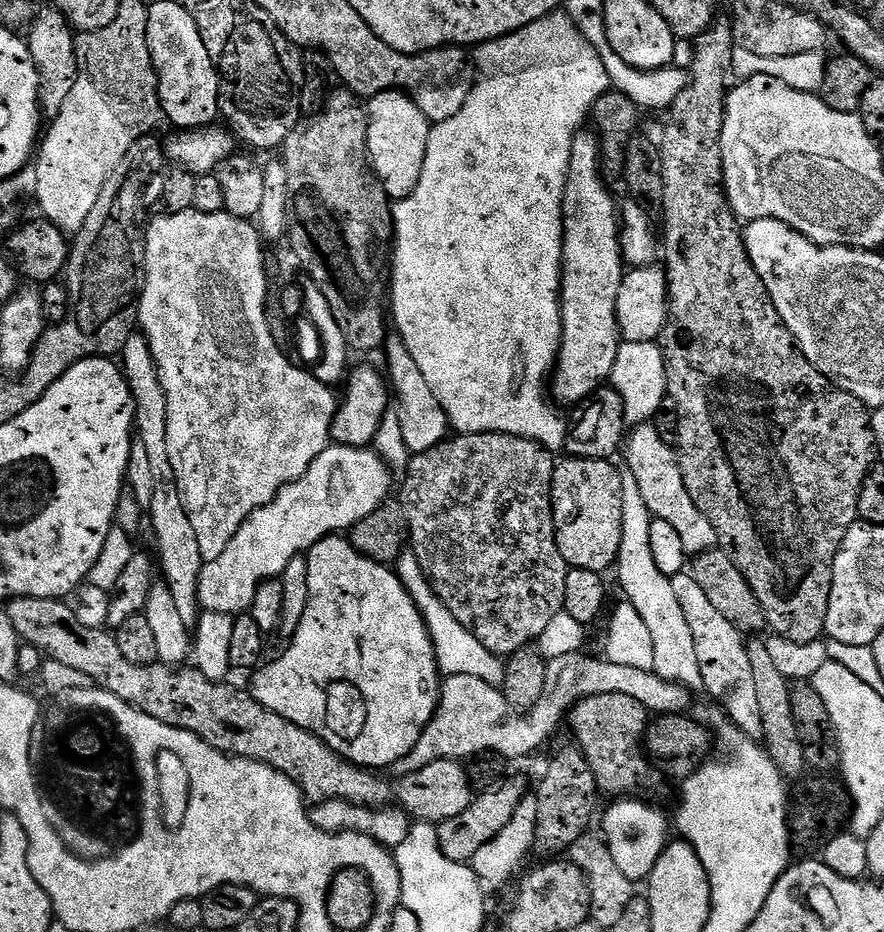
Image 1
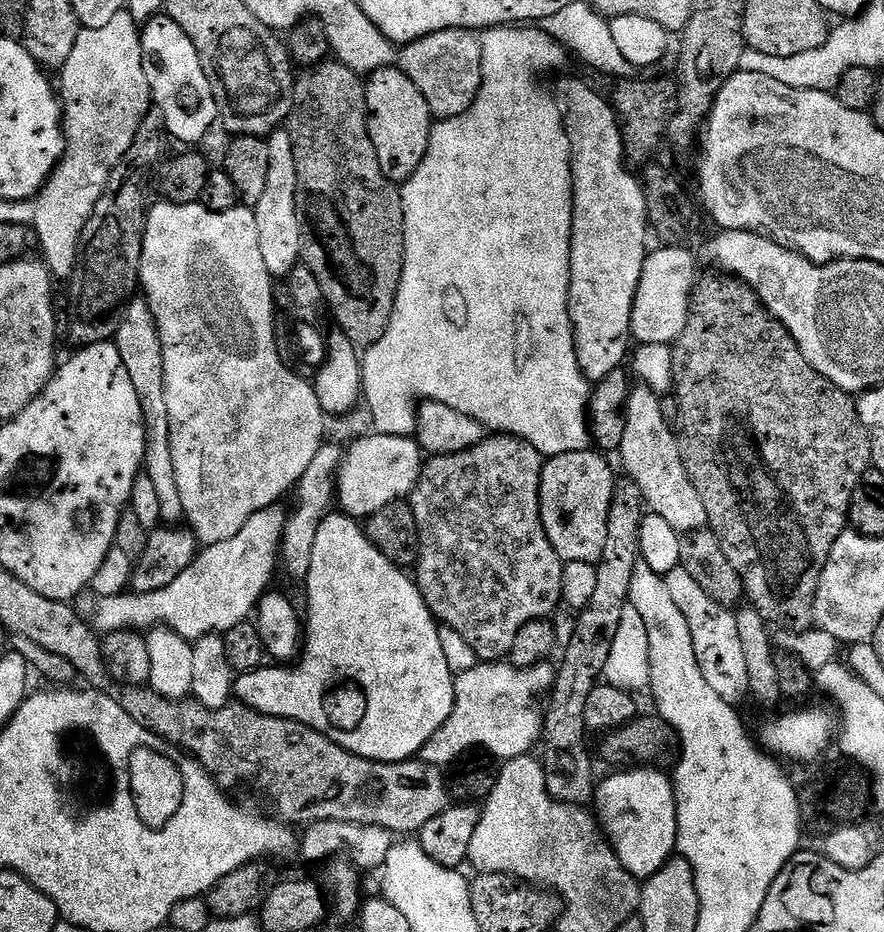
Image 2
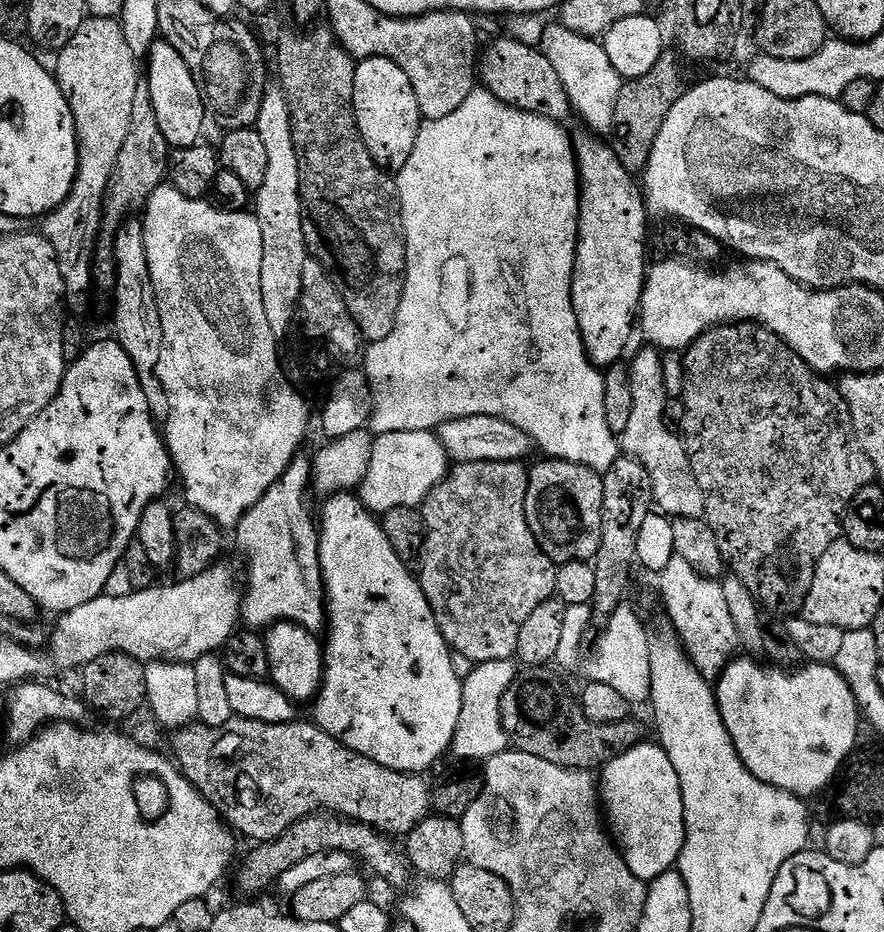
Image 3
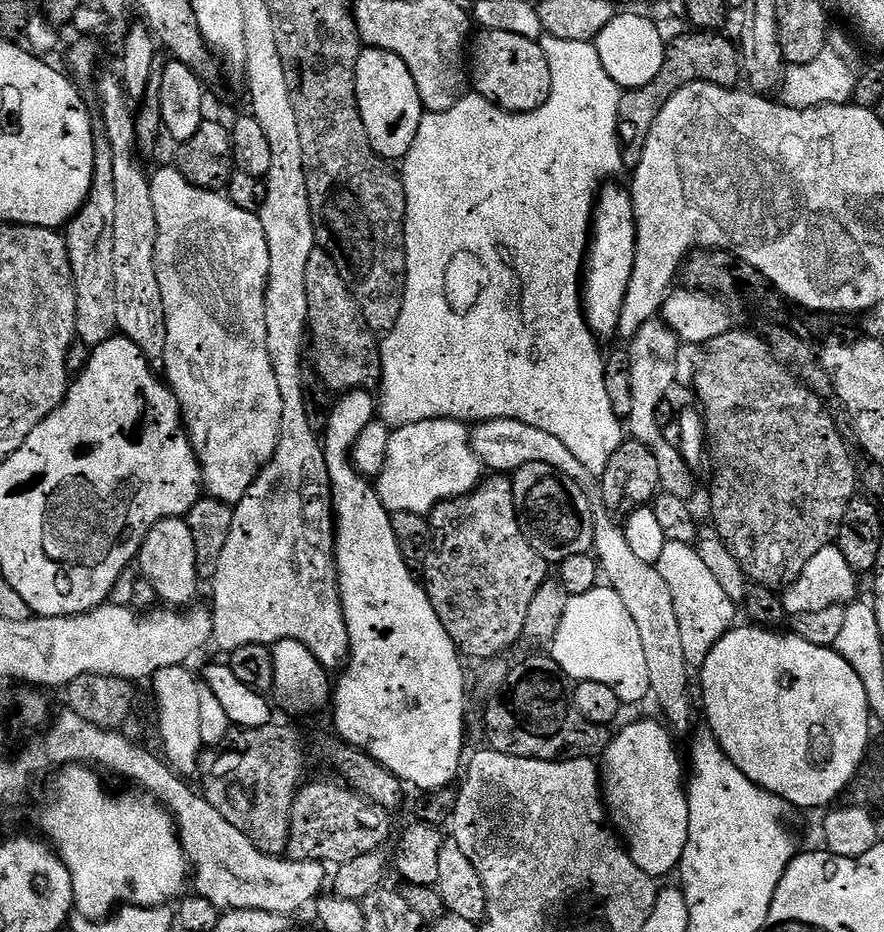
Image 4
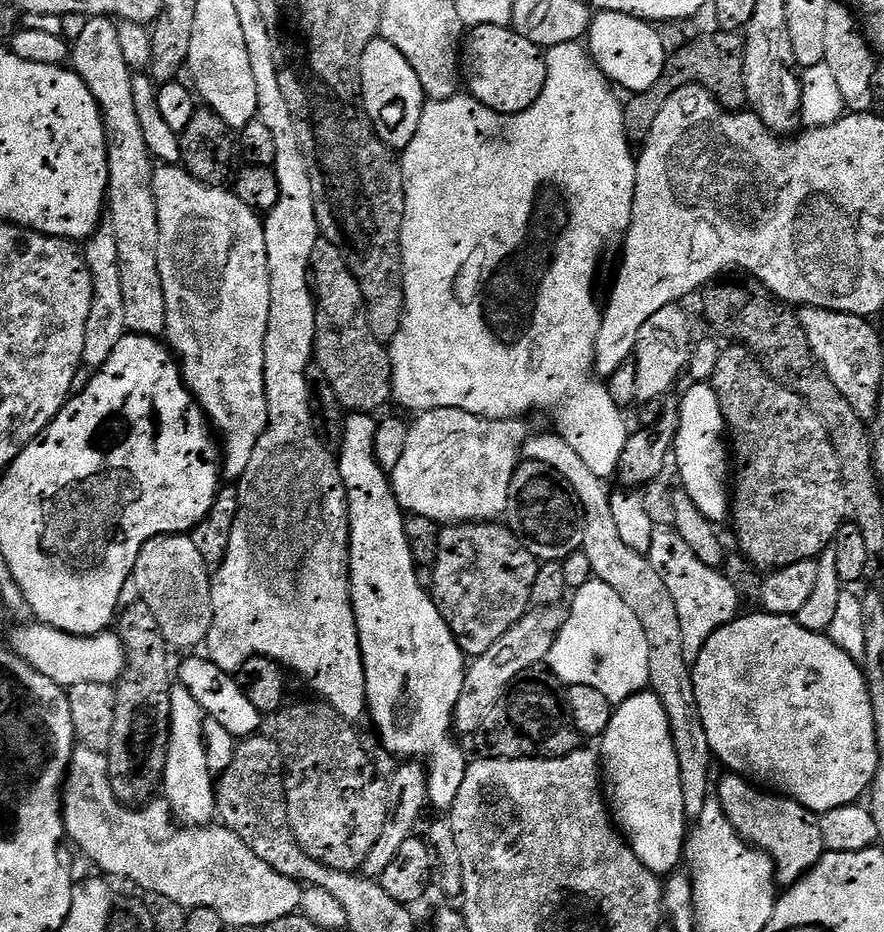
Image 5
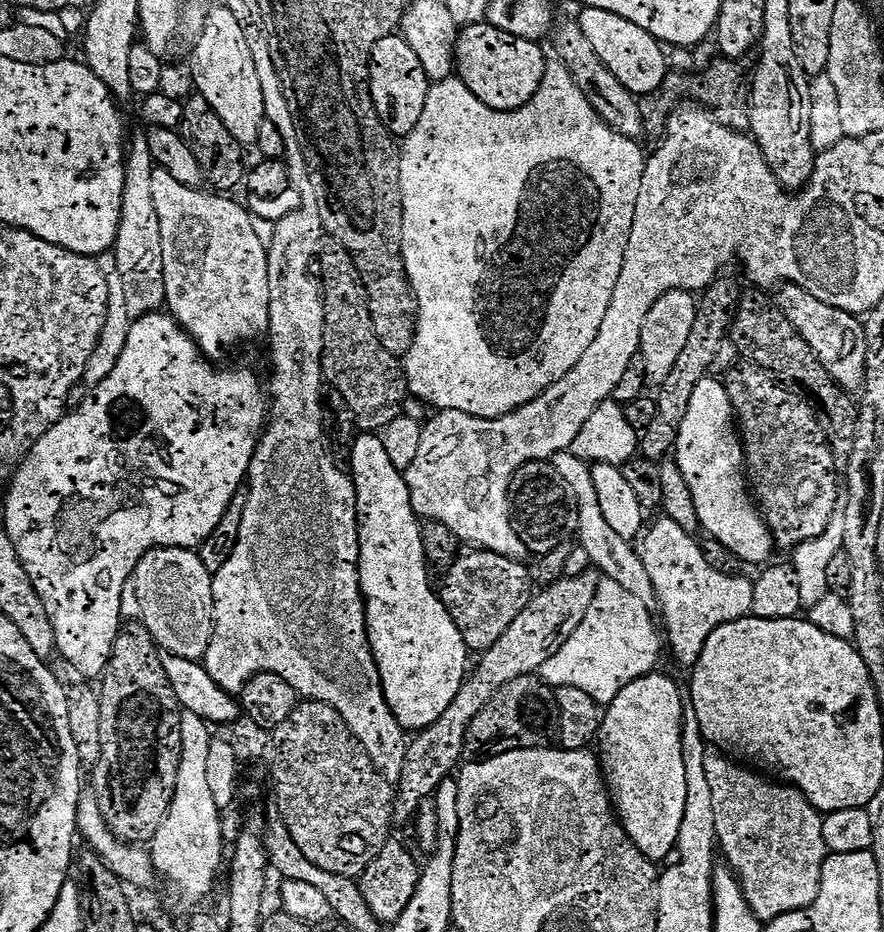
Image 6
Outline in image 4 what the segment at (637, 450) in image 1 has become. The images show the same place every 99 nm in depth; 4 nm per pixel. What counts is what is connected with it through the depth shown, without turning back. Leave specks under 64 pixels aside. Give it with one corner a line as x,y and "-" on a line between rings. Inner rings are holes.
663,319
647,320
635,334
630,337
630,346
627,345
626,351
630,358
630,386
634,390
634,403
630,409
630,414
626,417
626,432
631,439
642,442
658,458
658,478
660,487
664,492
674,494
674,498
682,498
691,501
692,495
696,492
696,475
693,468
688,465
684,456
680,453
679,447
672,444
664,437
664,432
660,429
660,420
656,415
660,412
660,403
668,396
668,391
675,386
679,377
679,354
682,351
682,342
670,330
670,326
665,324

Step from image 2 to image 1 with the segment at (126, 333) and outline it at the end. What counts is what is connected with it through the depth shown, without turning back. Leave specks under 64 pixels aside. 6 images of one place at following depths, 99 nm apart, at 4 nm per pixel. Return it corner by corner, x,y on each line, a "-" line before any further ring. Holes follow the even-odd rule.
133,334
128,339
126,346
118,354
118,360
134,402
134,432
146,450
154,478
154,499
146,512
149,517
152,515
152,536
156,539
155,555
158,557
158,568
162,573
163,583
167,584
170,594
174,594
174,606
178,606
178,615
182,617
182,622
188,629
192,630
202,615
200,599
196,595
200,571
204,569
206,561
198,547
198,533
190,523
186,506
182,506
182,494
178,494
174,465
170,462
170,450
166,443
166,390
162,390
158,368
150,354
148,340
142,334

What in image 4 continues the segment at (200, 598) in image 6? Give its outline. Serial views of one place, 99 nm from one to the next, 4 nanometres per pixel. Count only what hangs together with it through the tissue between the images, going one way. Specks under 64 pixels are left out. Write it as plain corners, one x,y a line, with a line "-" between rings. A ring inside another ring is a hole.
171,516
160,520
152,527
150,534
140,547
138,557
139,575
154,586
157,597
168,606
188,606
193,603
196,591
202,587
194,554
194,534
190,534
187,519

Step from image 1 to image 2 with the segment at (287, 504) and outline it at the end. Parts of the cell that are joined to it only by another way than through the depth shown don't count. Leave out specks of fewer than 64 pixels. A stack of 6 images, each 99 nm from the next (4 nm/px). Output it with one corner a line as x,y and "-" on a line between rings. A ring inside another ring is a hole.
388,434
392,436
364,436
356,440
344,453
344,460
340,464
340,474
336,477
336,500
343,515
353,518
367,518
378,514
386,506
403,501
411,497
416,483
420,478
420,471
426,463
425,453
411,435
-
273,506
266,510
258,510
258,514
254,514
254,518
250,518
250,522
246,522
246,526
242,526
242,530
238,532
230,540
230,542
222,542
221,544
210,544
207,545
197,555
196,561
188,566
186,570
182,570
182,574
178,574
178,578
174,578
174,582
170,582
170,586
166,586
166,590
154,590
150,594
123,594
121,596
106,597
99,601
100,609
96,612
96,624
94,620
94,628
97,633
100,634
111,634
114,632
126,632
129,630
151,630
157,626
166,626
170,630
174,630
183,640
189,642
195,642
200,640
204,636
214,636
217,634
223,634
229,632
234,626
245,623
255,613
256,605
259,604
260,599
264,597
265,592
269,591
270,585
268,584
272,580
272,575
275,574
276,568
278,572
278,561
281,559
280,545
284,542
284,528
288,525
289,513
283,512
283,507

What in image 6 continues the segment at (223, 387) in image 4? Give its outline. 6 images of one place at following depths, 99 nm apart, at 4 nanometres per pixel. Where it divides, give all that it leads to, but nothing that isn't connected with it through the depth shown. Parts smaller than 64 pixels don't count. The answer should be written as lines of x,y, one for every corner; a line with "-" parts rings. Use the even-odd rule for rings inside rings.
164,168
154,170
154,206
158,206
158,218
162,222
162,270
166,278
164,303
170,315
193,336
205,357
209,361
216,362
219,361
216,360
219,356
234,351
239,344
248,344
251,340
258,339
260,335
263,337
267,333
268,323
270,322
270,270
268,269
268,250
265,237
260,237
260,232
256,229
255,222
248,217
247,210
242,205
235,204
232,198
227,195
217,194
212,190
204,191
178,182
178,178
174,178
174,174
170,174

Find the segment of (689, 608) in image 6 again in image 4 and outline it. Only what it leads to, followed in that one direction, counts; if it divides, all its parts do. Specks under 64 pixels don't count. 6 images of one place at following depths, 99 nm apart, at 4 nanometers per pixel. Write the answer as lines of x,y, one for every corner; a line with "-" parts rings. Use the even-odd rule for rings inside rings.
668,542
662,550
662,558
655,564
658,574
670,586
674,597
674,610
678,614
678,631
682,633
682,651
686,653
689,669
699,670
706,662
706,654
714,650
716,643
737,623
738,605
722,591
718,578
698,558
695,547
682,542

